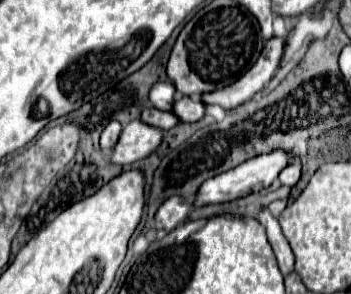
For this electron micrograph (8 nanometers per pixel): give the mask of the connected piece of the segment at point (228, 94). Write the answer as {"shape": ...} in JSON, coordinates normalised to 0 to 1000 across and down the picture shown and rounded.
{"shape":[[[778,129],[755,150],[738,204],[715,224],[709,245],[698,245],[675,279],[630,299],[630,306],[613,306],[613,313],[595,313],[595,320],[573,320],[573,347],[578,354],[618,354],[641,374],[652,367],[670,367],[692,347],[704,347],[721,320],[744,313],[749,293],[772,272],[778,245],[789,238],[795,224],[795,204],[801,204],[801,170],[806,170],[806,136],[801,129]]]}

